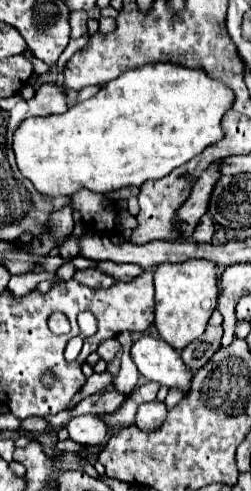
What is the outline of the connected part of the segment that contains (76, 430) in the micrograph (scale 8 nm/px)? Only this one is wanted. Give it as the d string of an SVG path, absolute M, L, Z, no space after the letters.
M96 415L74 417L66 425L70 439L80 445L100 445L108 439L108 427Z

